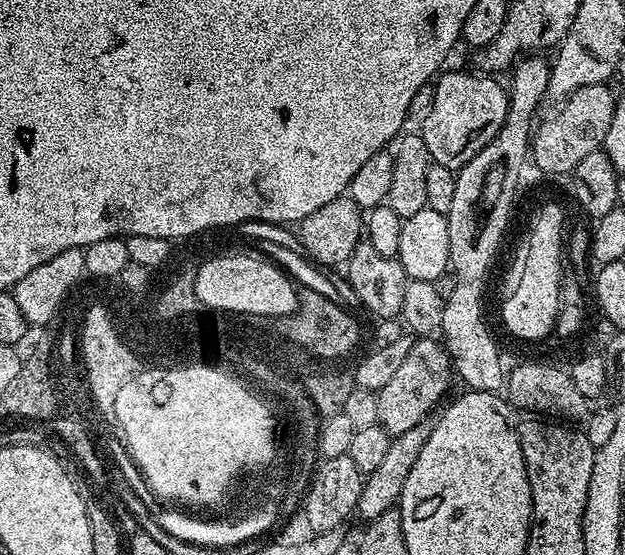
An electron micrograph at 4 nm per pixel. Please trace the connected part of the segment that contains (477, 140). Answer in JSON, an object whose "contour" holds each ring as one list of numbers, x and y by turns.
{"contour":[[478,70,445,72,437,77,433,85,434,97,422,120,420,135,424,138,424,146,428,146,428,154,433,163,459,170,496,138,508,114,509,95,503,85,501,88,494,81,497,79,493,75]]}

